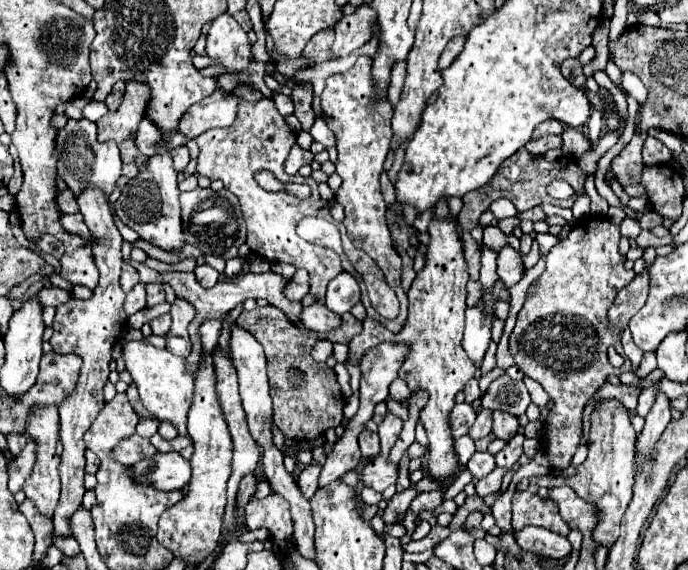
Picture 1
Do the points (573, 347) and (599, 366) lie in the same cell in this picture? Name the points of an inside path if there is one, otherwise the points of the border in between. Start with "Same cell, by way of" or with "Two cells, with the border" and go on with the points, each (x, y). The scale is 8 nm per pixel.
Same cell, by way of (585, 357)

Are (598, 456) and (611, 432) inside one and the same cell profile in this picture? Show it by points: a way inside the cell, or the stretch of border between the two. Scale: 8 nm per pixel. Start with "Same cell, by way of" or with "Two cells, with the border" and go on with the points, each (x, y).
Same cell, by way of (599, 438)

